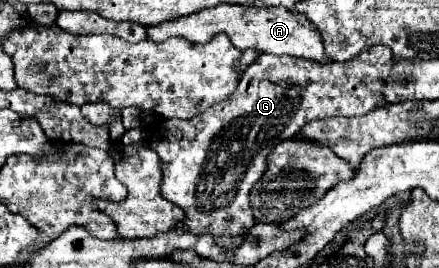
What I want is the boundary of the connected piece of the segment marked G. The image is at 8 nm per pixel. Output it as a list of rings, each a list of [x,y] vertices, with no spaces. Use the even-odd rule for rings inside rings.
[[[374,47],[346,63],[333,61],[325,65],[308,59],[292,59],[290,55],[258,55],[258,59],[246,67],[236,91],[228,99],[188,121],[166,119],[162,131],[154,137],[152,149],[164,163],[160,191],[164,199],[184,209],[184,229],[232,235],[232,231],[240,231],[240,227],[250,227],[254,223],[250,191],[268,169],[270,151],[284,139],[294,137],[314,119],[366,115],[386,105],[381,91],[383,76],[389,71],[386,65],[385,72],[382,71],[379,63],[388,63],[388,59],[392,59],[392,55],[386,47]],[[344,83],[348,87],[340,93],[339,87],[344,87]],[[200,179],[202,203],[198,191]]]

